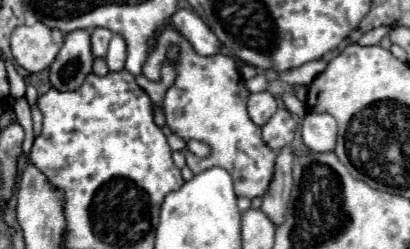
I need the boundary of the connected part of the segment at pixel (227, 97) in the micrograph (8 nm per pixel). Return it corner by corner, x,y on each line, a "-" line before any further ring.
166,28
160,34
158,48
150,52
148,60
142,66
142,74
148,80
152,82
160,80
160,68
166,60
166,52
172,46
178,46
180,58
176,64
176,80
168,88
164,98
166,124
180,138
198,140
210,146
208,158
198,158
196,154
184,148
188,168
194,174
198,174
202,170
208,170
210,166
220,166
230,172
238,196
246,196
246,198
262,196
268,190
274,174
276,152
262,142
260,126
256,126
246,112
246,100
250,92
244,86
244,80
236,70
234,60
230,56
208,56
208,58
198,56
178,32

